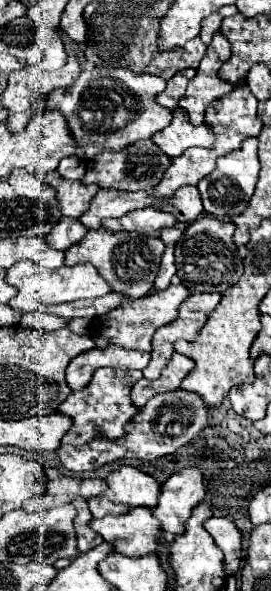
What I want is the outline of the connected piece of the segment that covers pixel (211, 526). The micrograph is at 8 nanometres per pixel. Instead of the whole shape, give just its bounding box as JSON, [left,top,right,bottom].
[204,517,242,575]

